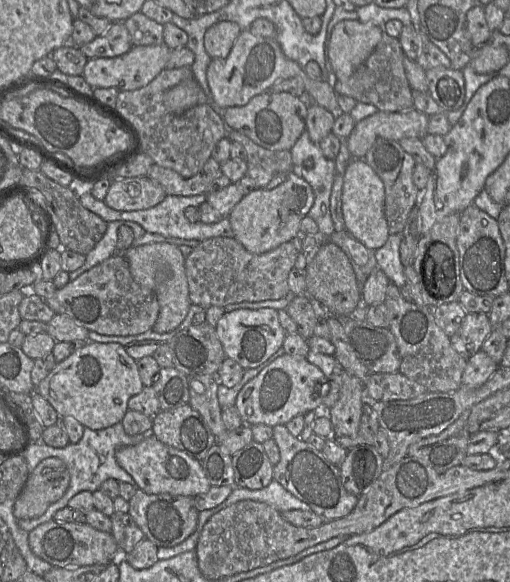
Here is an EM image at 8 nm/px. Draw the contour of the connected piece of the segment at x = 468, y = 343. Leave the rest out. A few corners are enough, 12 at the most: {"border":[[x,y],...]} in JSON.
{"border":[[467,313],[452,347],[465,359],[493,330],[486,313]]}

